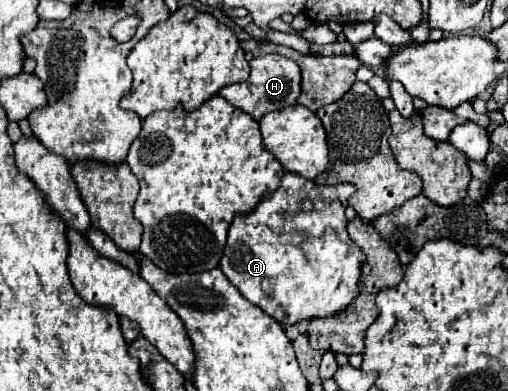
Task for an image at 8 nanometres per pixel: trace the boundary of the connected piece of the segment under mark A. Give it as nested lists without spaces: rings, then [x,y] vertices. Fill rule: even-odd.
[[[284,173],[282,185],[272,195],[258,203],[250,215],[238,215],[232,221],[228,243],[218,267],[250,303],[258,305],[266,315],[282,325],[294,325],[298,321],[310,321],[314,317],[324,319],[346,311],[348,305],[360,295],[362,265],[366,263],[360,247],[350,239],[346,231],[348,221],[344,217],[344,211],[354,189],[356,187],[352,183],[326,187],[316,185],[302,175]]]

